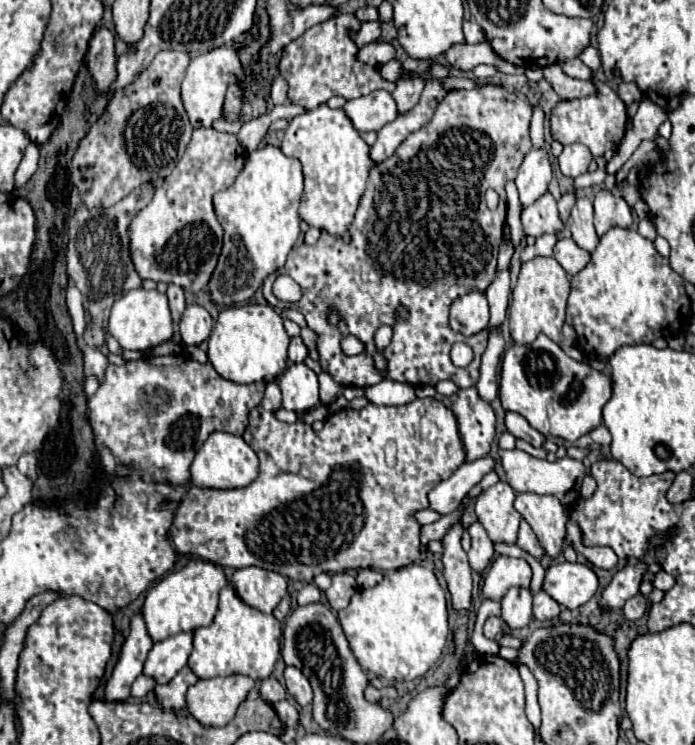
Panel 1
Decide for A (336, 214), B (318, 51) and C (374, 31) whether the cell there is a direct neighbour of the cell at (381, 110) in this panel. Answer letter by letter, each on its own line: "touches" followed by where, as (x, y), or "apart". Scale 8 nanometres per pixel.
A: touches (350, 121)
B: touches (368, 93)
C: apart

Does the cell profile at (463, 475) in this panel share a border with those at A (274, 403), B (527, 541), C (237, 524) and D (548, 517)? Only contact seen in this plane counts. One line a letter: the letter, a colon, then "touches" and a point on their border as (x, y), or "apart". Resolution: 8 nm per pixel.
A: apart
B: apart
C: touches (438, 483)
D: apart

